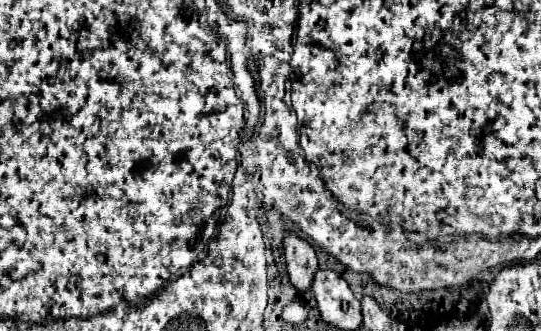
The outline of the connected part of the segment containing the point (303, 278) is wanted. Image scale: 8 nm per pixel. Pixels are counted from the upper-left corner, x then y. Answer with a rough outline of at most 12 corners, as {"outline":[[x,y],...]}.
{"outline":[[295,232],[283,238],[287,272],[297,290],[311,286],[315,248]]}

